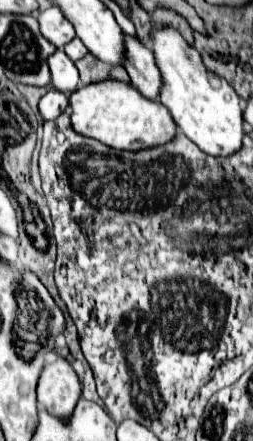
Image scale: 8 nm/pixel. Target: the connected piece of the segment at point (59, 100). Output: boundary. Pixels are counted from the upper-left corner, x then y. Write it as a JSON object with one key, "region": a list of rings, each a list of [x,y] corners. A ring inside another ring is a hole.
{"region":[[[51,88],[39,102],[39,114],[45,122],[55,120],[65,108],[67,108],[67,96],[57,92],[55,88]]]}

